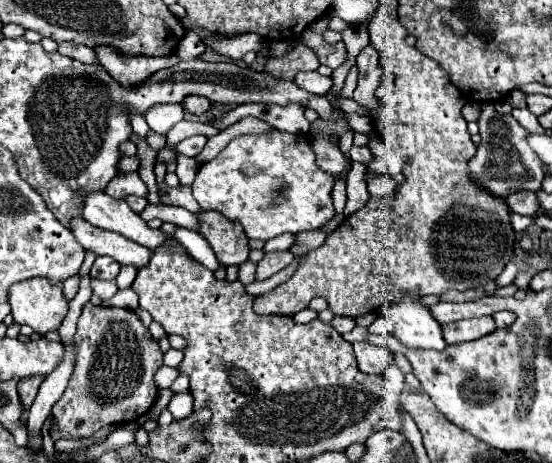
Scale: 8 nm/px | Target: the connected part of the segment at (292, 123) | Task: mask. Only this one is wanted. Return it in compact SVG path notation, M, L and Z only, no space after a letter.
M240 104L222 116L210 120L208 124L216 126L218 130L224 130L238 120L254 116L258 120L268 122L272 128L294 132L294 134L306 134L310 128L310 122L304 116L304 108L298 104L288 104L288 106L276 106L276 104Z

